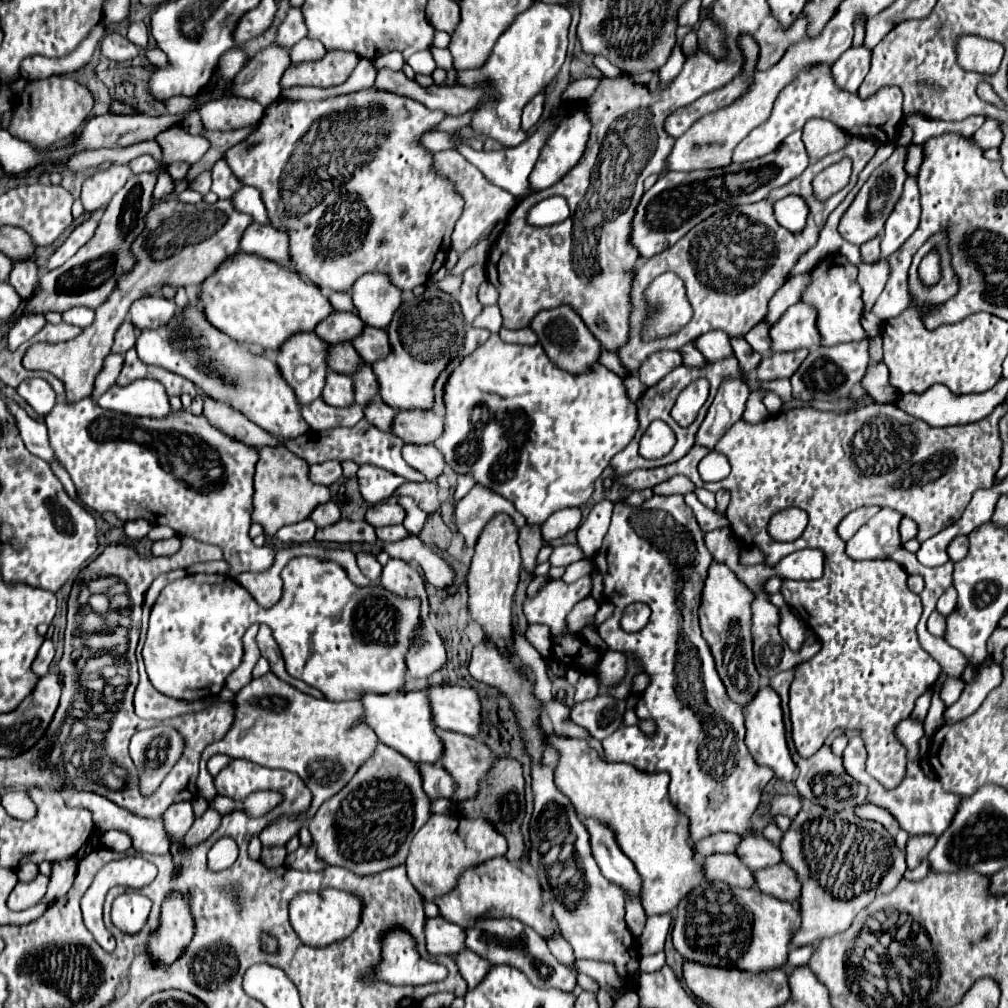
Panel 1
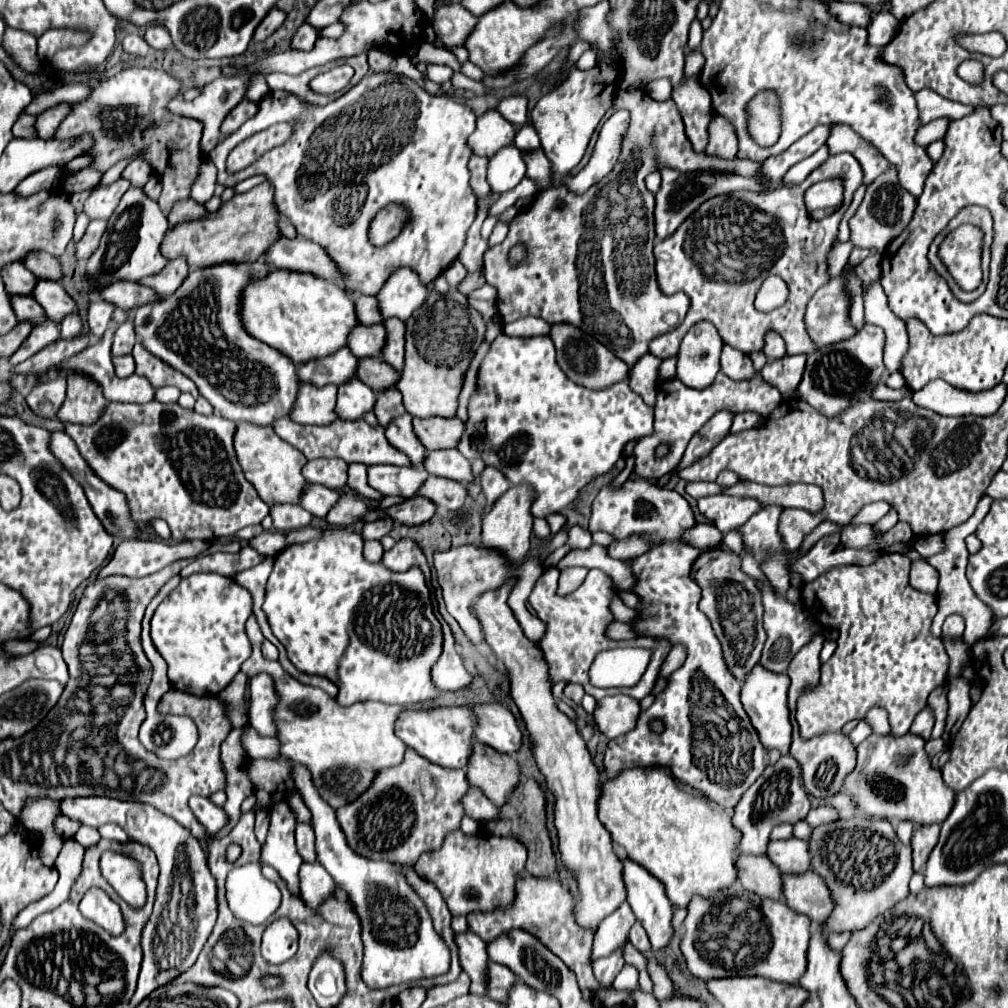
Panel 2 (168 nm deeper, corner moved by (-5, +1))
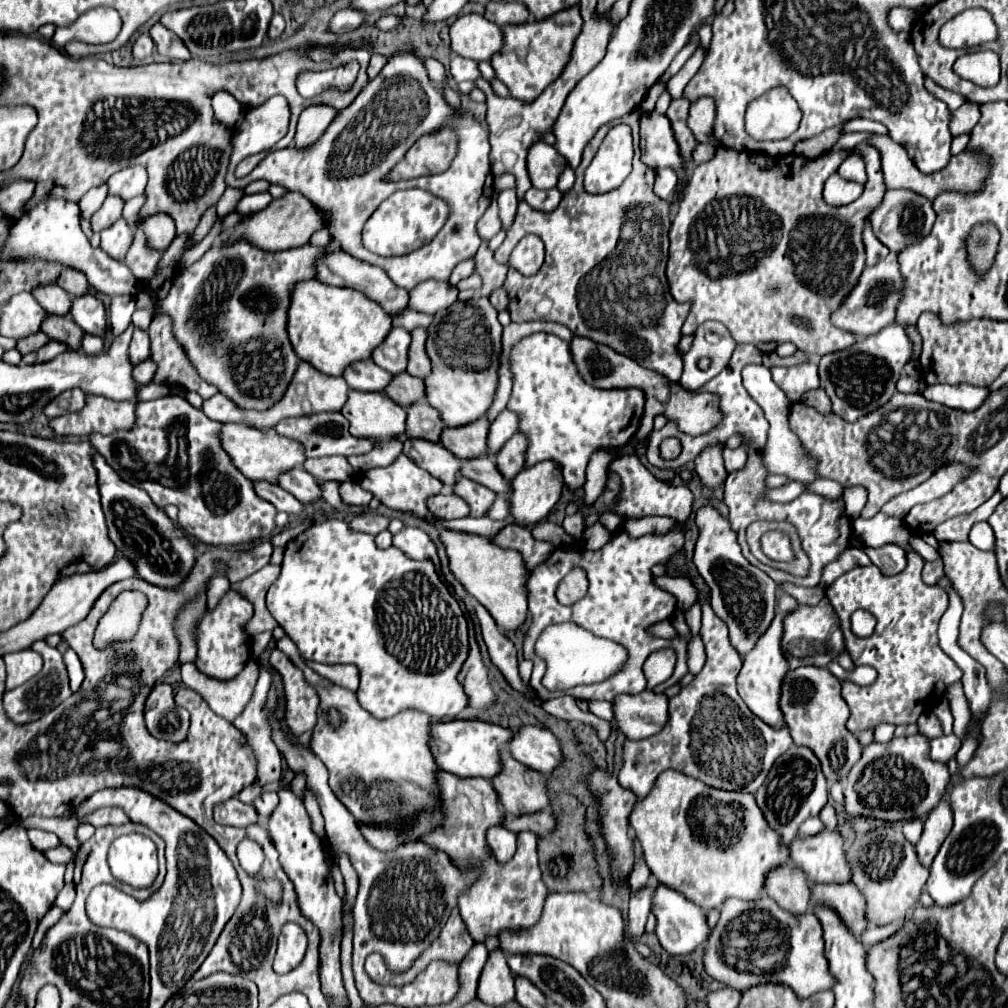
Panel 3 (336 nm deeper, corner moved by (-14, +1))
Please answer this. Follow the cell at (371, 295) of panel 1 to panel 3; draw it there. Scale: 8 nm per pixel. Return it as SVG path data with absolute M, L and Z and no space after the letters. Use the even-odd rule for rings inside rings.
M428 280L428 282L420 282L420 286L414 286L408 294L410 294L410 302L408 302L410 310L436 314L456 302L458 290L448 282Z

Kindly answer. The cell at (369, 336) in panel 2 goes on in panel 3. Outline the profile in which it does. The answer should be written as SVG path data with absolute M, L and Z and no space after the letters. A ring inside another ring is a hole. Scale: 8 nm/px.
M392 328L392 334L388 334L388 338L384 338L384 342L372 352L372 360L390 374L400 374L406 370L408 346L410 332L404 328Z

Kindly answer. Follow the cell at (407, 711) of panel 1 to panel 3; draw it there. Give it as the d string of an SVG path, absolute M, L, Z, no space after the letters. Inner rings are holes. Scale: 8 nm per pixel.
M450 720L450 722L434 722L432 724L432 756L442 770L452 774L460 774L460 778L486 778L490 780L500 772L498 750L502 744L508 744L512 738L512 730L502 728L498 724L482 722L482 720Z

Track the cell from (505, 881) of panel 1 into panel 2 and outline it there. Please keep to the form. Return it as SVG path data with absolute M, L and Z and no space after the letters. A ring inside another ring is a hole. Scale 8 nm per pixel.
M519 878L517 882L517 898L513 902L511 908L507 910L493 910L493 912L479 912L479 914L469 914L467 922L471 932L475 932L483 942L493 942L497 940L501 934L507 934L511 930L525 930L529 934L533 934L535 938L539 938L541 944L545 944L555 956L559 956L569 970L575 972L577 980L579 980L579 988L585 990L605 990L603 984L599 984L593 976L591 970L591 942L593 942L593 930L583 928L575 922L575 898L569 890L565 890L557 880L543 880L543 878Z

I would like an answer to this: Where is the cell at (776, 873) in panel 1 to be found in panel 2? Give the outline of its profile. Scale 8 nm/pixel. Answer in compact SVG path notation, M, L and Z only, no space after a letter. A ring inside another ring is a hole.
M809 870L809 874L783 874L783 896L791 910L805 914L813 924L825 926L835 904L825 880Z

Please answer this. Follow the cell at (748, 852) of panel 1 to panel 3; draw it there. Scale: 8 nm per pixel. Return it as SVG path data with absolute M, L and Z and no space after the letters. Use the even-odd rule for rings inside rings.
M820 832L808 838L794 838L788 844L790 864L802 868L812 884L816 882L848 882L850 868L846 864L844 840L838 832Z

